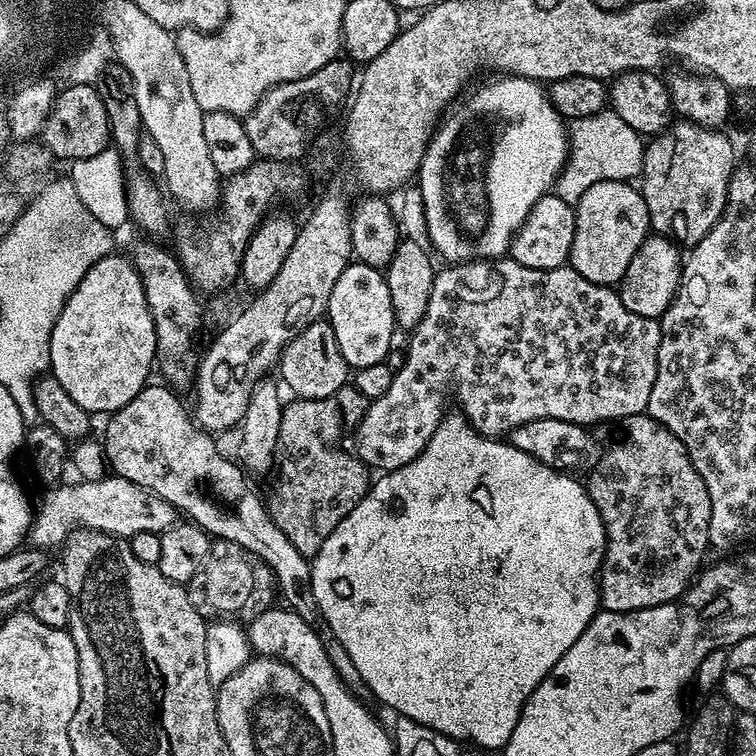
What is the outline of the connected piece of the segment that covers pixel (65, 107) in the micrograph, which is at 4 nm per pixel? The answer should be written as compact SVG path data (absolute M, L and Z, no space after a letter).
M67 85L57 95L42 129L42 143L53 157L73 162L94 158L109 147L112 138L101 89L90 85Z

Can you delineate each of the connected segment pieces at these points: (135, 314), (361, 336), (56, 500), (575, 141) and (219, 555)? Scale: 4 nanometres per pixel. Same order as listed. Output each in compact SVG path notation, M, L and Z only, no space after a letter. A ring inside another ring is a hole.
M127 255L101 258L64 303L50 338L50 374L89 414L118 411L149 383L156 359L156 330L146 290Z
M349 263L348 268L342 270L342 278L334 282L326 319L334 330L334 338L338 338L338 350L342 350L349 369L385 363L392 348L392 335L398 332L387 275L379 268Z
M115 474L103 476L98 482L86 482L80 480L76 484L68 485L68 482L61 483L59 486L52 486L47 489L48 492L41 502L40 508L35 509L32 524L28 528L26 537L27 543L34 548L45 550L59 549L67 541L73 532L81 528L89 528L95 532L105 532L111 536L123 536L130 538L139 532L155 532L157 534L164 532L171 524L177 523L178 511L170 502L158 498L153 492L146 491L142 486L130 482L126 478Z
M605 110L590 114L590 118L571 121L568 128L568 161L556 180L555 195L560 196L562 202L574 206L582 194L586 194L586 190L598 182L635 181L644 171L645 147L645 137L636 132L634 126L622 122L614 111Z
M219 538L212 540L206 562L186 587L190 602L205 618L251 618L273 607L275 600L272 599L276 592L278 594L278 583L271 566L262 562L258 554L250 554L250 550Z

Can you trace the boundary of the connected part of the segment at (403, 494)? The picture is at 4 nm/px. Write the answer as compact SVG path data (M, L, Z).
M453 412L453 416L433 427L430 442L414 462L377 475L362 502L334 526L334 534L330 534L318 554L311 557L312 586L323 623L328 623L329 630L336 635L335 643L346 646L346 654L350 654L354 666L358 666L358 674L362 674L364 685L373 697L376 695L386 707L393 708L396 716L414 719L457 742L469 740L480 748L502 750L510 742L510 734L514 734L514 726L518 726L520 709L533 690L554 670L562 654L582 638L582 630L596 617L601 607L598 577L604 567L608 538L598 506L594 506L587 487L581 481L579 484L575 475L555 472L530 458L530 454L522 454L513 444L484 436L469 425L463 412Z

